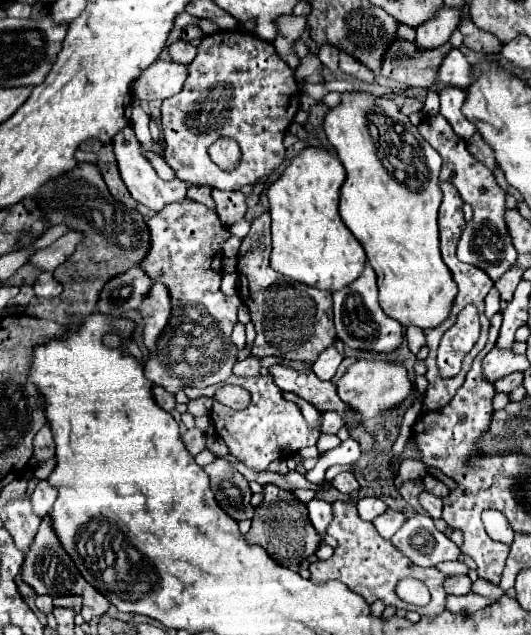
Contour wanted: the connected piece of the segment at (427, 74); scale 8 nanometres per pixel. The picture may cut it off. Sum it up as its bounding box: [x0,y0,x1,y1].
[382,37,452,89]

